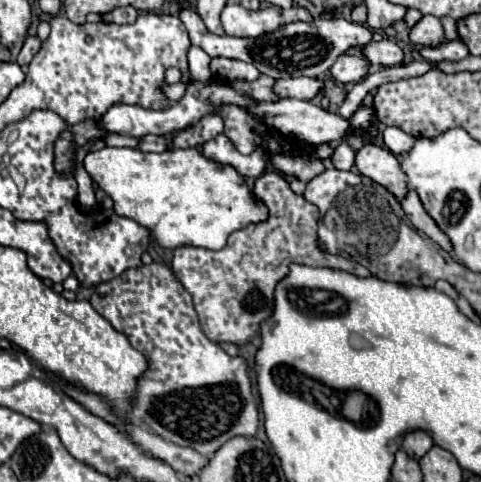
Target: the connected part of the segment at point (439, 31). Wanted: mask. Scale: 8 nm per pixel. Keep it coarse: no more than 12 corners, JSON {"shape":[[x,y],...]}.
{"shape":[[424,16],[410,32],[420,46],[446,42],[440,18]]}

